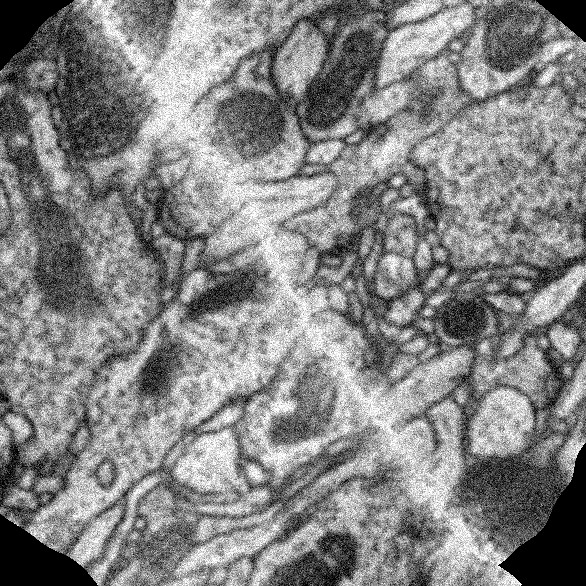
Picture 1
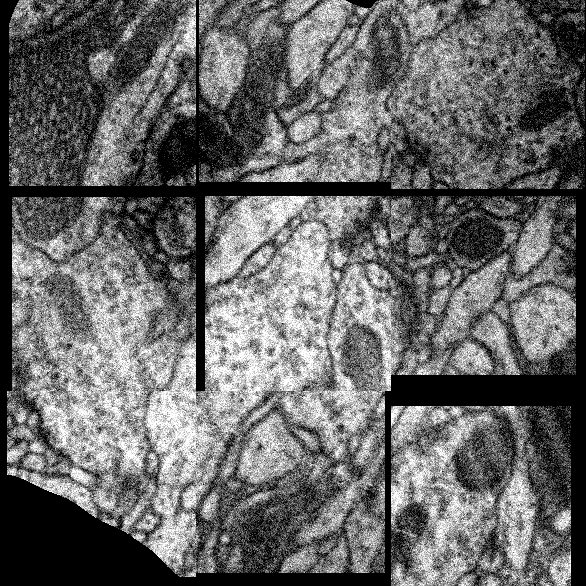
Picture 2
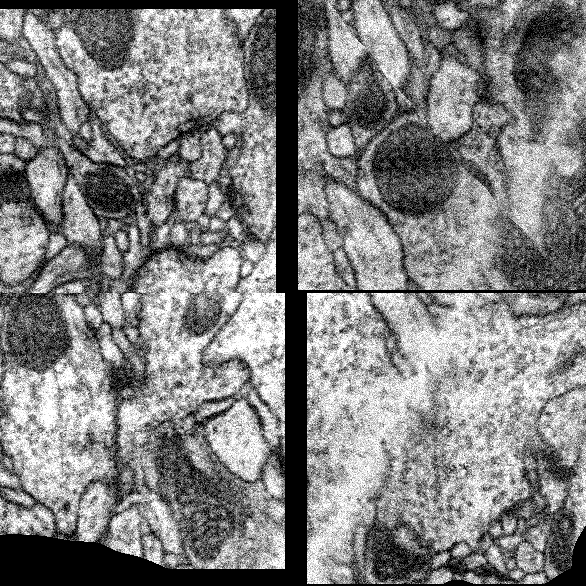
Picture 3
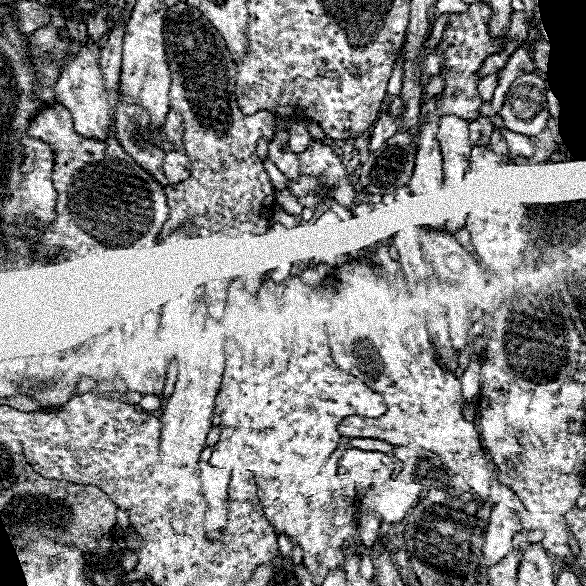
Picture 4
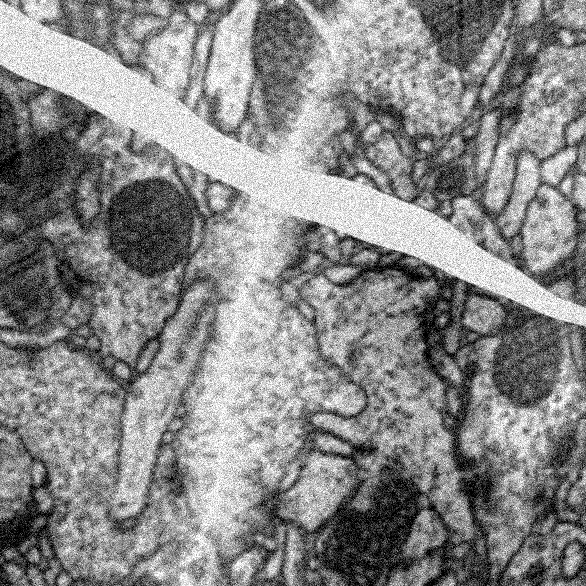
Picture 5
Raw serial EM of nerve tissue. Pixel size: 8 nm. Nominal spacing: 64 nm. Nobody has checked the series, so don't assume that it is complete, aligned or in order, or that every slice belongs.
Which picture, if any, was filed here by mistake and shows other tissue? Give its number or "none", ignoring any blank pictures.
none

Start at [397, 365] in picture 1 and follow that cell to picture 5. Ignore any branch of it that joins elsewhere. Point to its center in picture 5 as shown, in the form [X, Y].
[468, 227]

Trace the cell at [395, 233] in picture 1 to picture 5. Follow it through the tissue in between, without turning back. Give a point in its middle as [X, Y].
[350, 139]

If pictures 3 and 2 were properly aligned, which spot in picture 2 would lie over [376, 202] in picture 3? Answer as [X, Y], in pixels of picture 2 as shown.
[249, 172]

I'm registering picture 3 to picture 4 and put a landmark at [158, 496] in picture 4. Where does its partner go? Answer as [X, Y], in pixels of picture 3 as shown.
[487, 420]

